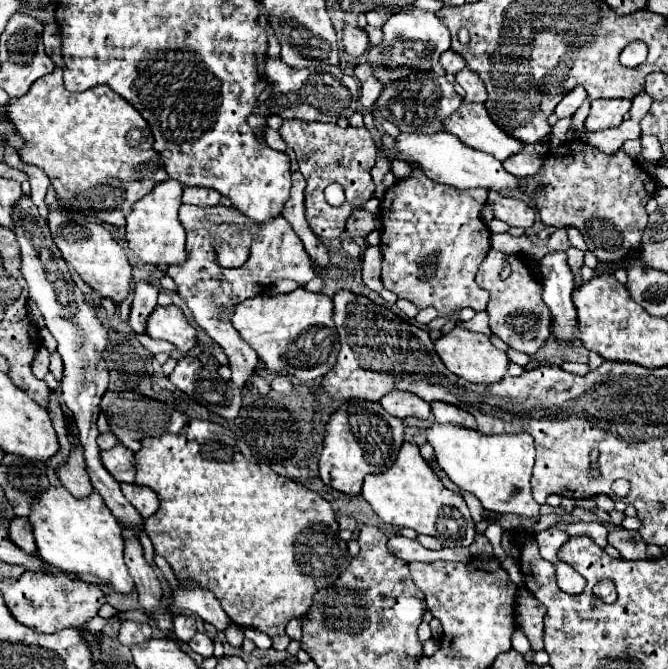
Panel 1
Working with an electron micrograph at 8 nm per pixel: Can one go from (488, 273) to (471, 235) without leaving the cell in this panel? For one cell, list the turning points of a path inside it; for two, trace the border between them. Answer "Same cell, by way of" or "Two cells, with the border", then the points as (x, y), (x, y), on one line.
Two cells, with the border (486, 310), (489, 301), (489, 291), (486, 291), (477, 284), (475, 276), (480, 265), (484, 262), (488, 251), (491, 249)

